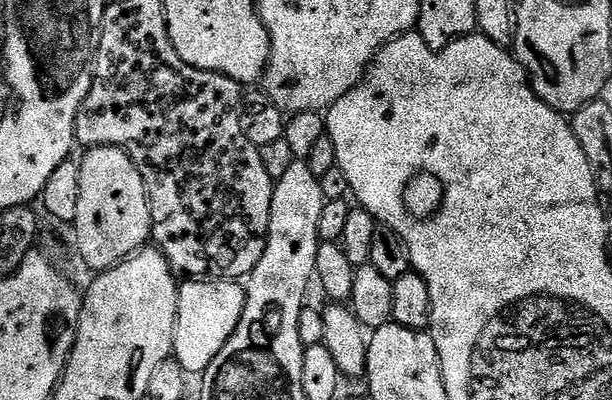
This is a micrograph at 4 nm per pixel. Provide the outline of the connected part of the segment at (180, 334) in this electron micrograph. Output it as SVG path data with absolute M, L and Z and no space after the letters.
M189 279L183 280L178 287L178 318L176 319L176 327L174 328L174 351L172 354L173 360L180 363L180 367L184 367L184 371L191 375L205 374L206 368L216 359L216 355L220 355L220 351L230 336L236 331L238 324L240 323L242 316L244 315L244 309L246 307L246 290L237 281L191 281Z

